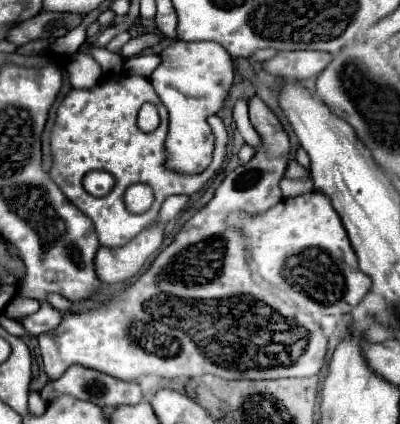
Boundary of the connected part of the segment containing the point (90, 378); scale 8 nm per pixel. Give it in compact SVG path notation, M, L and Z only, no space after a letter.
M72 364L58 382L48 382L42 388L42 398L46 404L60 394L70 394L94 402L102 408L138 404L142 400L140 386L136 382L122 382L114 376L88 370L80 364Z

